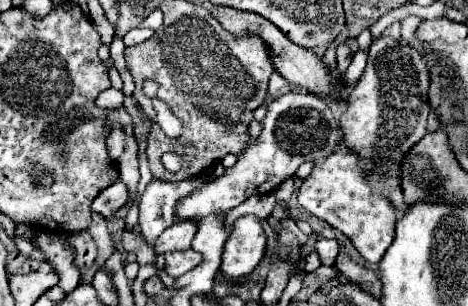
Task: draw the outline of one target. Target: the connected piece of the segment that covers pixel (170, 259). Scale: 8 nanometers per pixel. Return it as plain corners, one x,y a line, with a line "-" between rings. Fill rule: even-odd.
192,248
190,250
184,250
184,252
166,252
164,254
166,258
166,272
172,276
172,278
178,278
182,274
186,274
188,270
192,270
198,262
202,262
200,254
194,252

